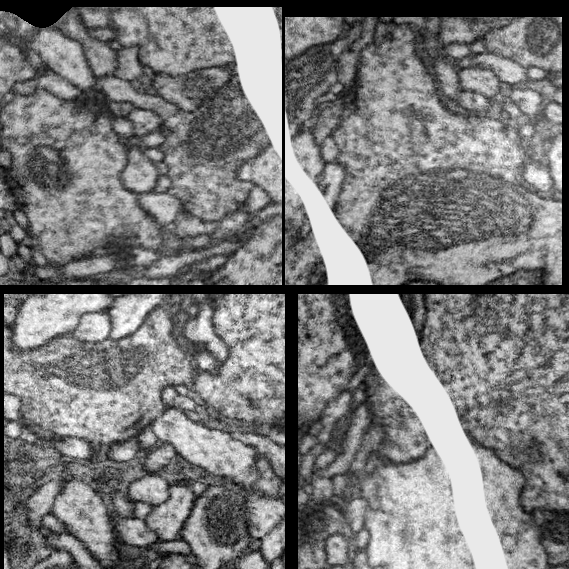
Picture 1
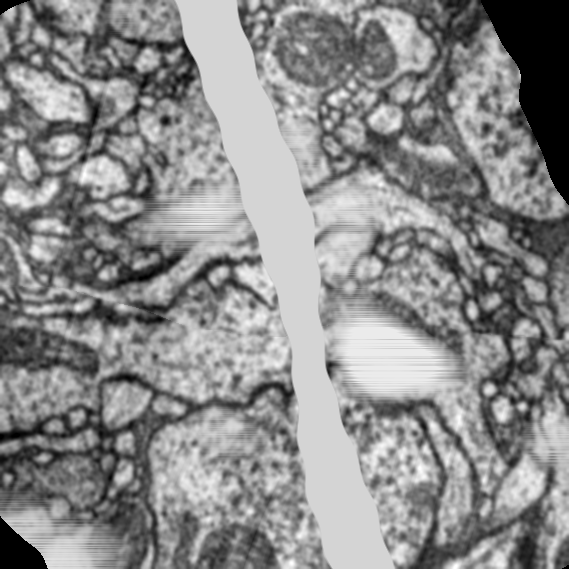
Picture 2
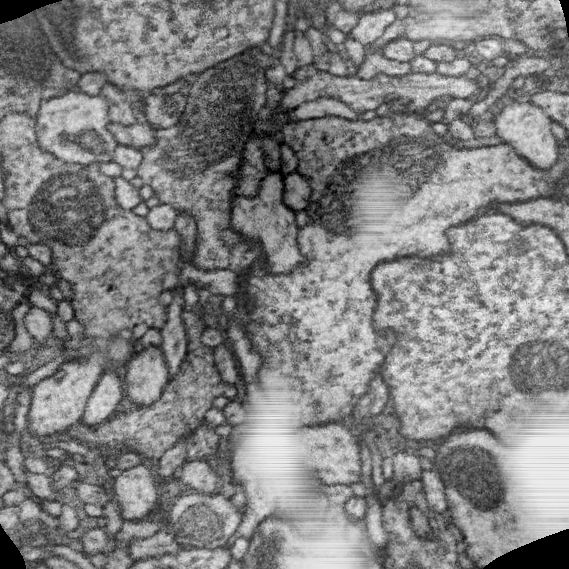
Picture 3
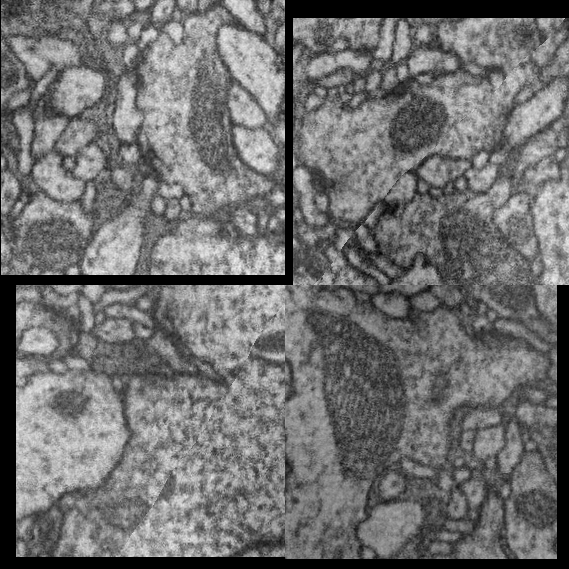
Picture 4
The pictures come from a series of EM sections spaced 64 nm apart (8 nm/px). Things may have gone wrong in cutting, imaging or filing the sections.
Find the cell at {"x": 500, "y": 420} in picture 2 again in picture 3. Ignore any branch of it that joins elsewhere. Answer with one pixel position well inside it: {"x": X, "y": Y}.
{"x": 460, "y": 129}

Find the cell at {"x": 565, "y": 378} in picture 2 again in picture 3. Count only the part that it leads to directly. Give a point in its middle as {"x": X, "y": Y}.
{"x": 421, "y": 64}

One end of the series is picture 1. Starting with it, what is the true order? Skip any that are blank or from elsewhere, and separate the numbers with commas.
1, 4, 3, 2

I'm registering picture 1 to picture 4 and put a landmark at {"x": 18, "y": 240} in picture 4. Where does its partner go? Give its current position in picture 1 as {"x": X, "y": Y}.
{"x": 226, "y": 555}

